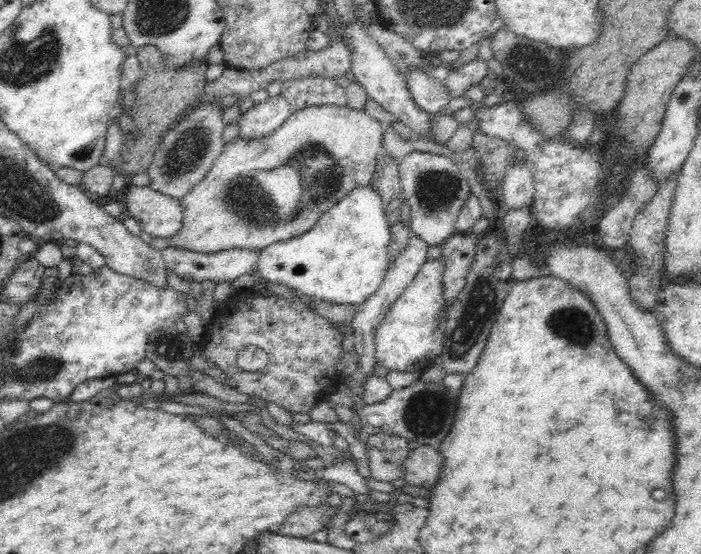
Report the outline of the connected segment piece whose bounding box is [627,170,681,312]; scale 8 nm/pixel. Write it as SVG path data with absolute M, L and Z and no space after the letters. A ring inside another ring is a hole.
M681 170L672 173L657 186L656 194L654 194L652 200L634 217L630 231L628 244L632 246L632 250L638 258L638 272L630 280L627 280L628 293L636 301L636 304L650 312L653 312L657 296L664 285L664 236L666 236L668 216L670 216L670 210L672 210L674 192L676 192L676 186L678 186L676 180L678 180L680 172Z

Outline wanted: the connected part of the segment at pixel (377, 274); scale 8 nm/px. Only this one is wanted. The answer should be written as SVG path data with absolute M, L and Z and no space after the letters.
M372 185L359 186L353 188L332 208L324 212L304 234L293 239L273 242L263 248L259 252L253 272L261 280L283 284L283 286L292 288L293 292L298 291L314 300L320 298L329 303L359 305L380 288L388 272L390 230L380 193Z

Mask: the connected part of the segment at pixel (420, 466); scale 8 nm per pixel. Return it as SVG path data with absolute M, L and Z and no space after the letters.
M432 446L412 447L400 478L414 486L432 489L443 465L444 459L438 449L435 450Z

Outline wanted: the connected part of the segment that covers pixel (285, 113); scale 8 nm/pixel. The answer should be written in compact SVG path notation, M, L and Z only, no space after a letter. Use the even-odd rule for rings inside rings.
M282 94L269 96L268 100L255 104L239 116L236 122L239 136L244 139L261 139L271 135L293 111Z

